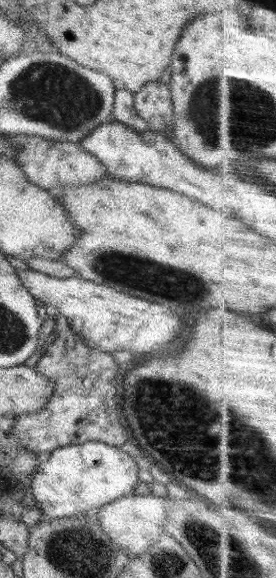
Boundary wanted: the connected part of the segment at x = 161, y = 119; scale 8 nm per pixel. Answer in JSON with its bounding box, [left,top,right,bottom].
[134,79,173,132]

